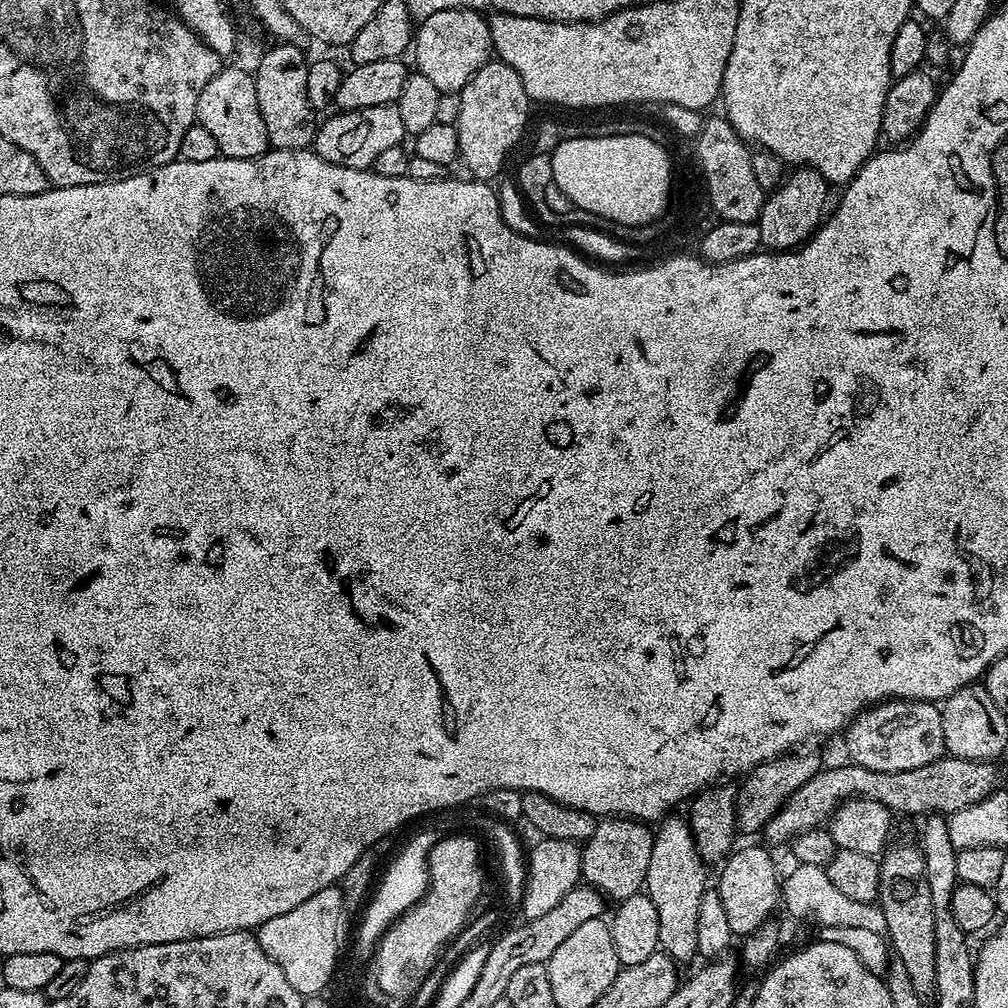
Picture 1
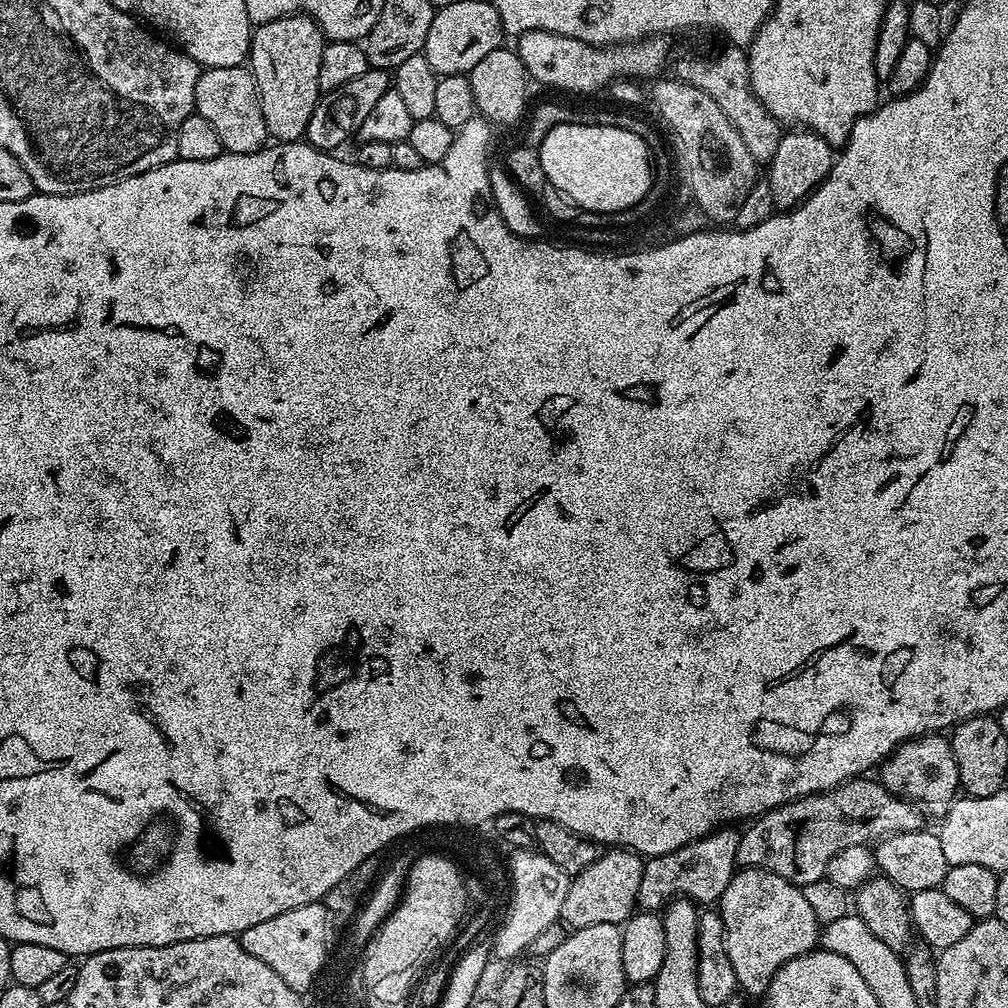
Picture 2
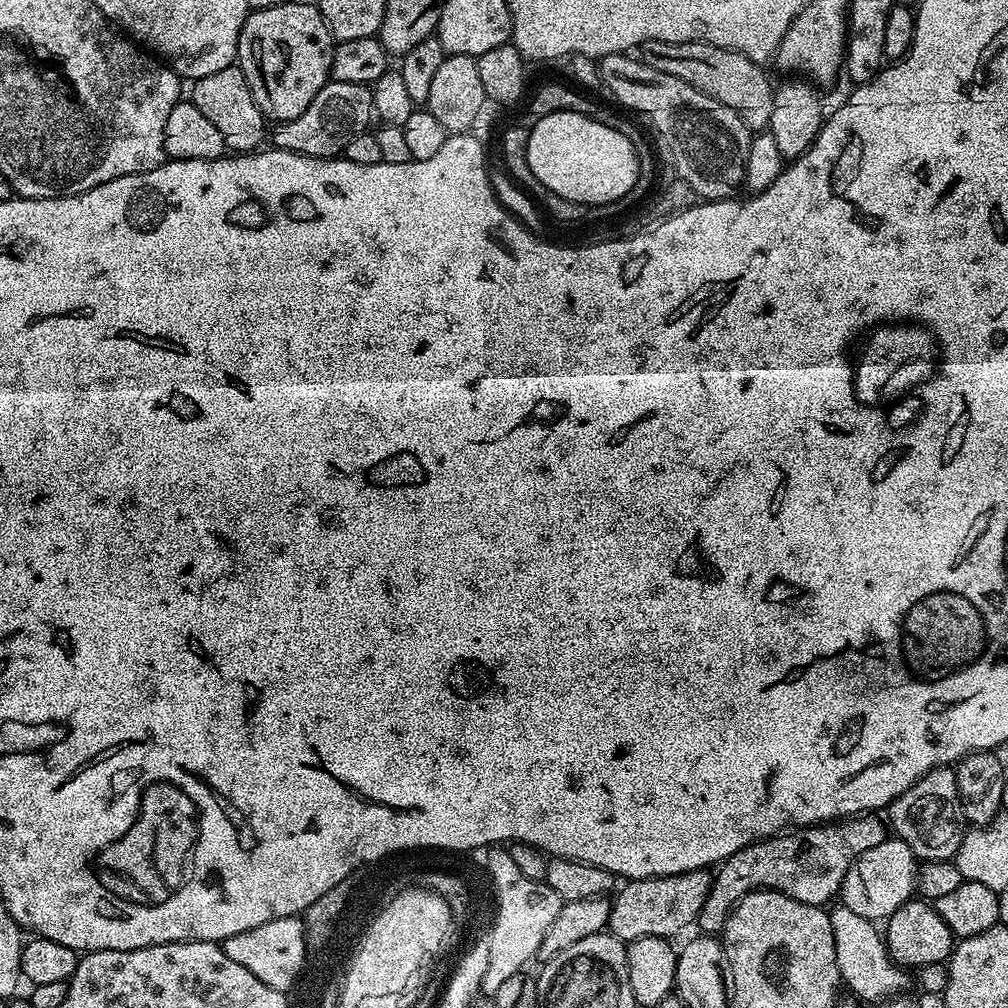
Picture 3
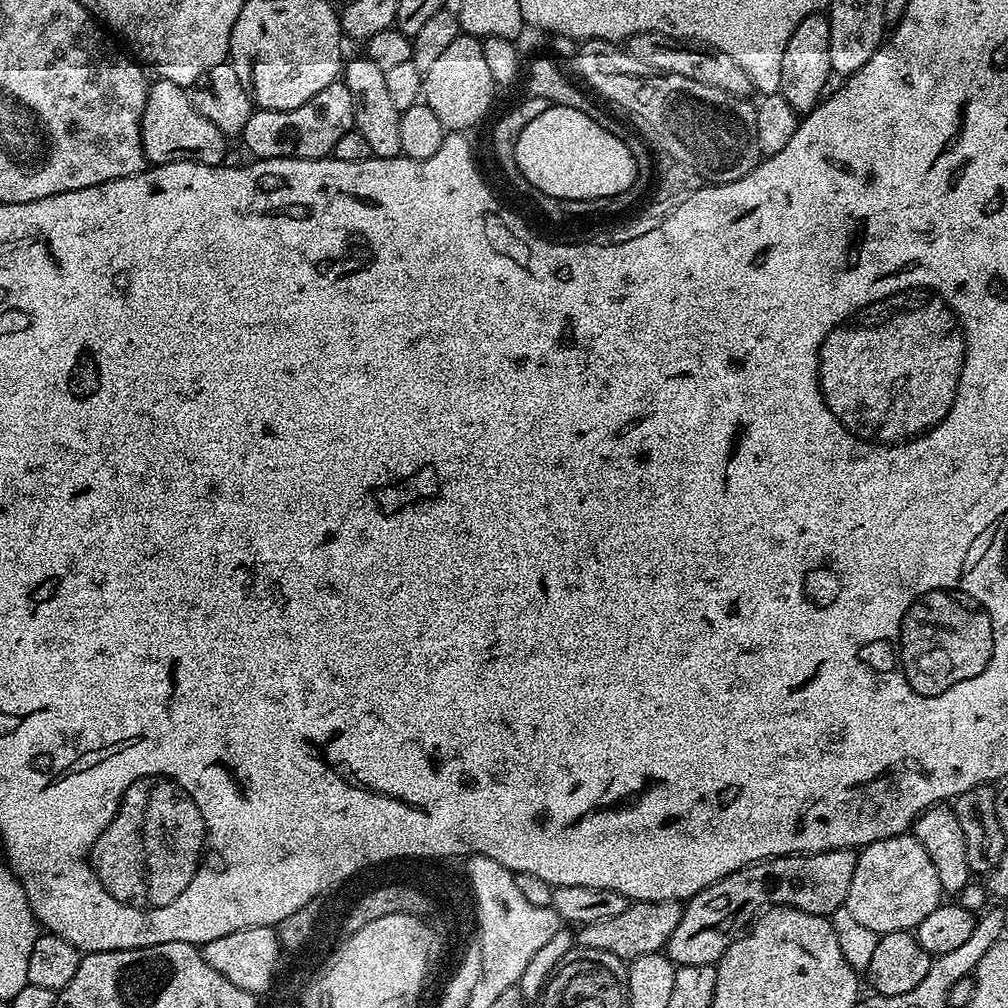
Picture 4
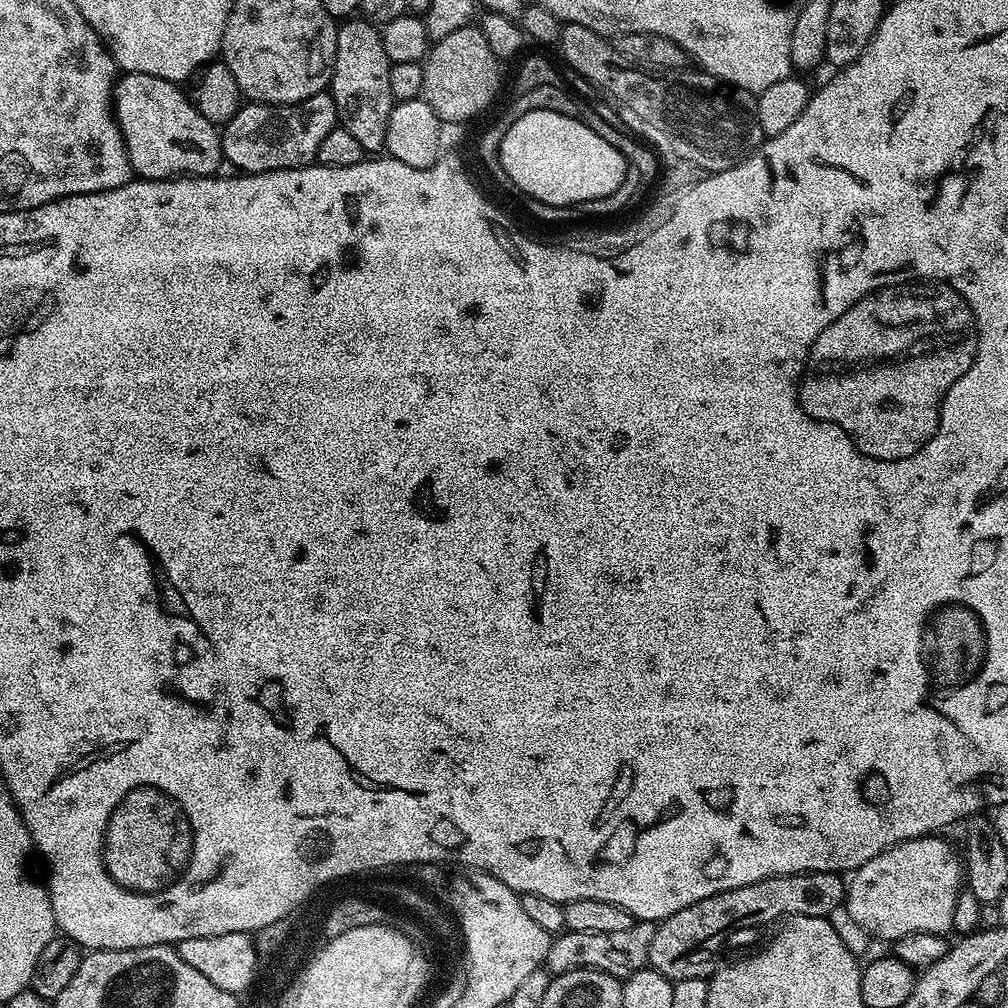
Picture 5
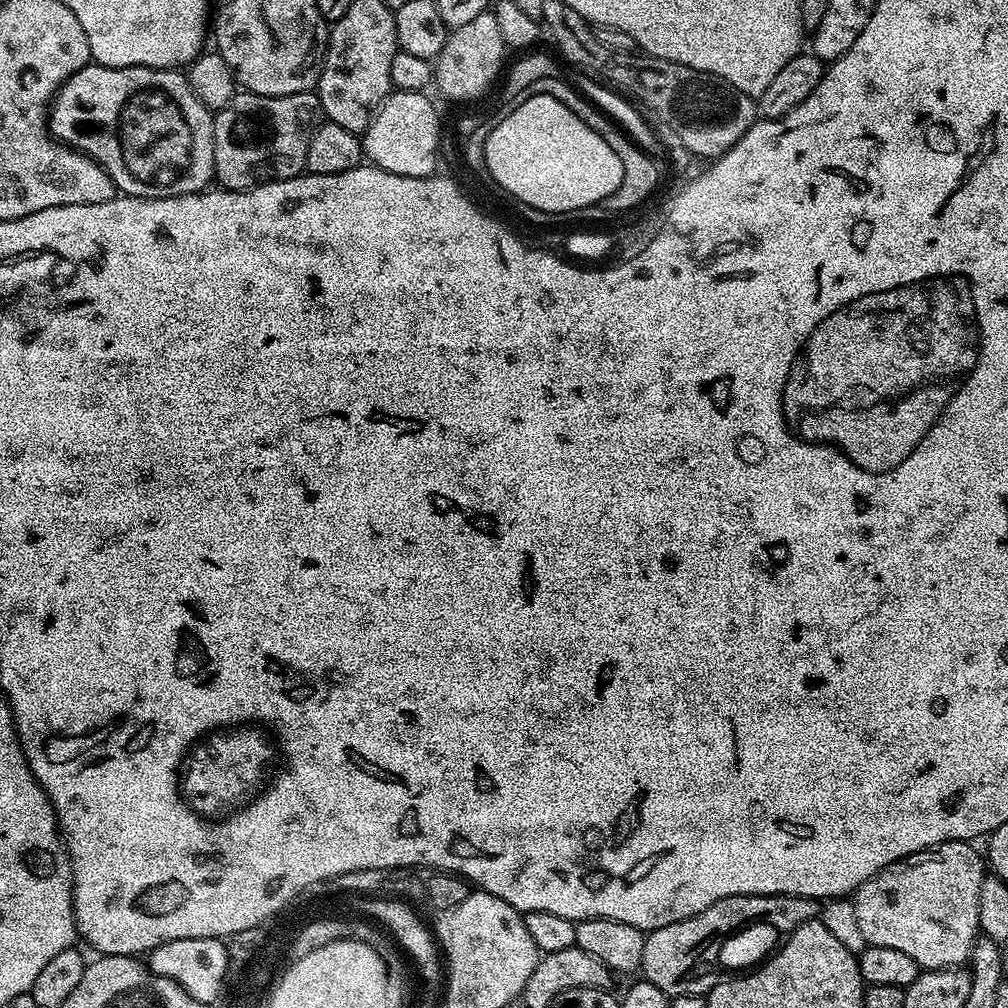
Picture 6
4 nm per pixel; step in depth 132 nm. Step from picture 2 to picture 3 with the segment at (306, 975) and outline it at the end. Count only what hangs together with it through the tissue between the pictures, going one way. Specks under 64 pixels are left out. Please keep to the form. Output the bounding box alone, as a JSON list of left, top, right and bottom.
[222,916,309,993]

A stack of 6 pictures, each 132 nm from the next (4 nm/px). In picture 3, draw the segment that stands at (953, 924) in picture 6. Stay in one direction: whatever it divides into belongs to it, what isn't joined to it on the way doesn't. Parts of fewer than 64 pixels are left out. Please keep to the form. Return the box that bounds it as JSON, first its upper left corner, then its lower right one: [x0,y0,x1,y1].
[838,838,918,922]

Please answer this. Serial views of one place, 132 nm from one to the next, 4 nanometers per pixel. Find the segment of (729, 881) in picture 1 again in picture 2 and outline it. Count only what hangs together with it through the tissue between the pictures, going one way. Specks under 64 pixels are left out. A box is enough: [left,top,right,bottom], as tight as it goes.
[718,868,822,998]

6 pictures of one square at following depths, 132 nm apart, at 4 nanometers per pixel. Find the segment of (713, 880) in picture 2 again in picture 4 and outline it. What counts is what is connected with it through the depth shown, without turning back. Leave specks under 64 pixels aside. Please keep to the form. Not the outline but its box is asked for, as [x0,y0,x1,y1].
[578,901,683,962]

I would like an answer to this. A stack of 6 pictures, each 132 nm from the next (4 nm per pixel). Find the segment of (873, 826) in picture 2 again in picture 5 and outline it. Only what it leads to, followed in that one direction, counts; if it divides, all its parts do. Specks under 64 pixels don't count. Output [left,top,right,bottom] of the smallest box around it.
[648,872,845,982]

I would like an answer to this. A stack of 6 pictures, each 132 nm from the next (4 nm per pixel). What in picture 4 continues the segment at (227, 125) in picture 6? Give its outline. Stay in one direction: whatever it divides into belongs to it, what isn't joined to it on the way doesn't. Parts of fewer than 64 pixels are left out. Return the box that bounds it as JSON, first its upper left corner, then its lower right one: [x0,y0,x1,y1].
[242,82,356,160]

